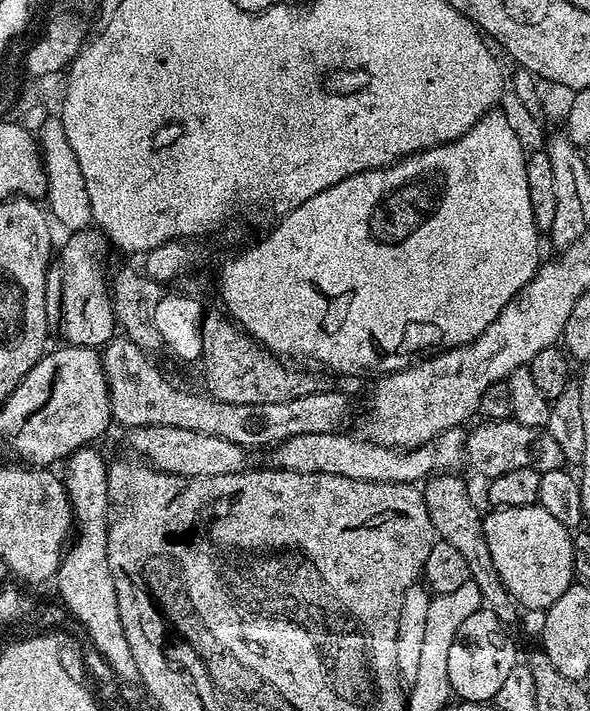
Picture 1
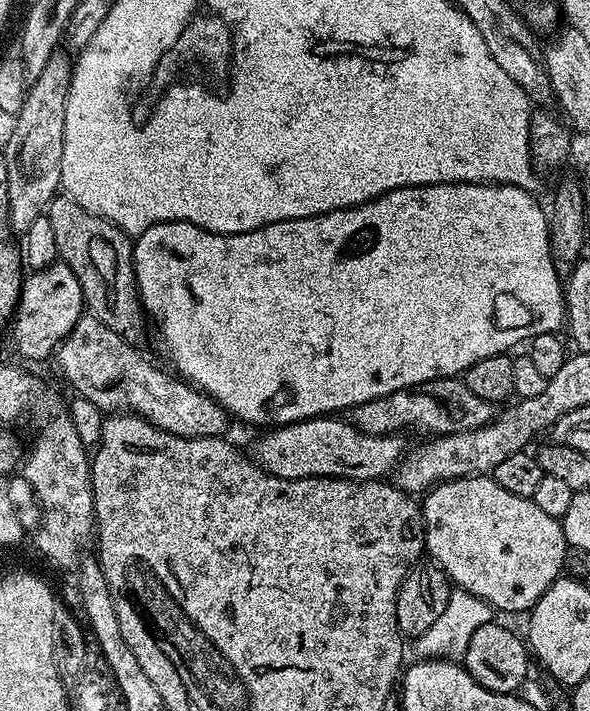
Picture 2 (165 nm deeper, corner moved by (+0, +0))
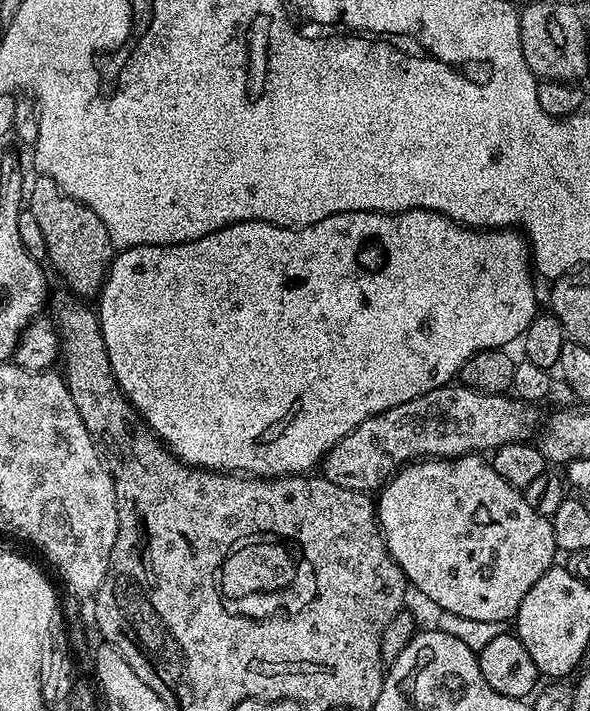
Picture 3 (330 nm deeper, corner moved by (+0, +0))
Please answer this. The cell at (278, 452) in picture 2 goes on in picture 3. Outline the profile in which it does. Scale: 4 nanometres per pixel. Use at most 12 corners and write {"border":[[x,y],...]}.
{"border":[[459,382],[366,418],[322,475],[372,494],[405,464],[531,441],[535,403]]}

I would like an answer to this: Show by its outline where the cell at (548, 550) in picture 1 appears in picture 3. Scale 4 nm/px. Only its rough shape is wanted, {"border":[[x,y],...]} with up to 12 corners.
{"border":[[480,454],[405,464],[388,553],[440,612],[515,621],[551,519]]}

